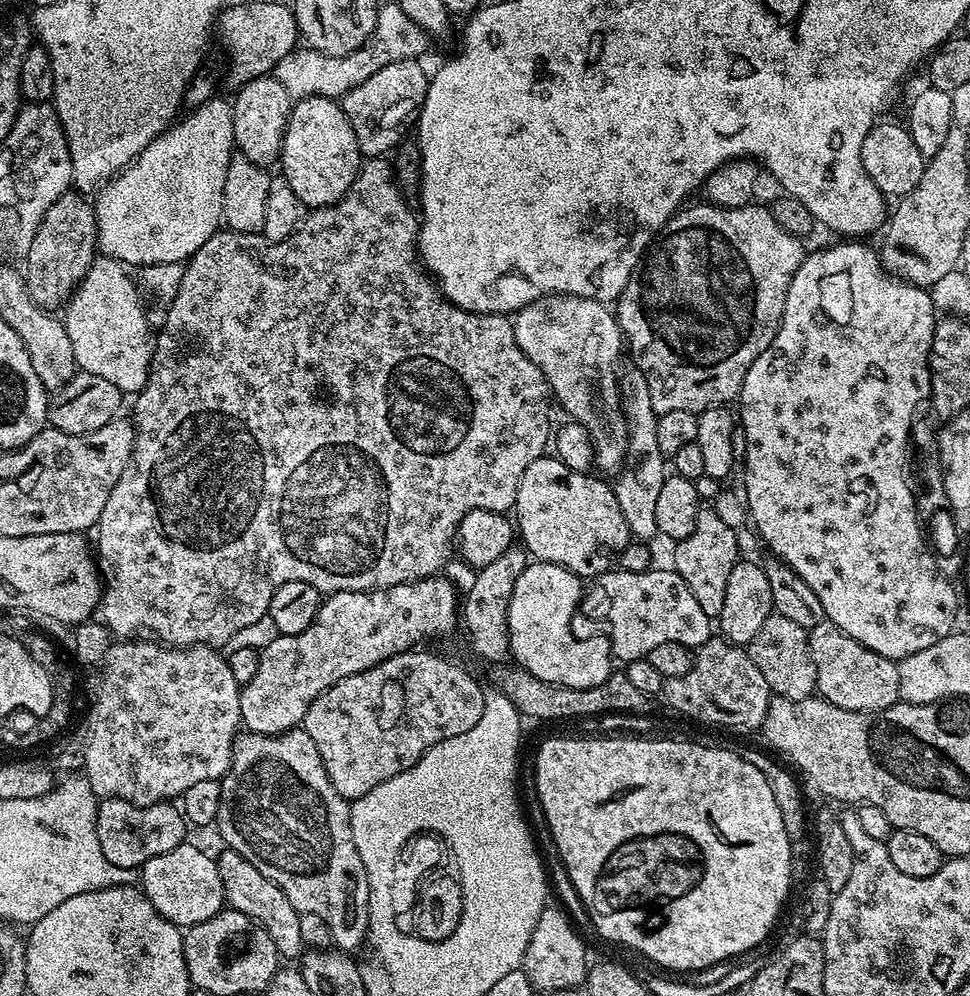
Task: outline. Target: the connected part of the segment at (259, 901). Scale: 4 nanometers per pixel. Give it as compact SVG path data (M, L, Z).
M225 847L221 856L215 857L218 872L222 878L224 898L227 907L236 912L246 914L255 924L266 930L270 938L276 943L276 951L281 957L299 957L305 951L304 928L300 925L301 913L290 902L288 895L277 884L270 882L258 866L254 866L242 854L238 854L233 848Z

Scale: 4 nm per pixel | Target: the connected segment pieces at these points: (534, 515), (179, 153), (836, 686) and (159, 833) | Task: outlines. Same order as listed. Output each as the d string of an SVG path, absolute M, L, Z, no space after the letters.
M548 454L526 466L518 486L514 520L529 557L568 568L581 578L609 571L630 543L628 523L613 485L595 480L588 472L570 470Z
M216 96L186 115L184 120L169 125L162 135L156 136L127 168L97 191L93 208L97 249L101 255L111 256L132 268L180 264L191 259L219 229L224 211L226 170L236 148L232 105Z
M827 622L811 628L808 641L816 667L816 692L823 699L855 712L884 712L900 700L897 661L862 646L862 642L854 642L854 638Z
M117 796L101 799L96 809L96 829L102 854L106 854L114 866L136 870L150 858L158 858L158 854L166 854L166 850L185 843L187 836L184 835L190 831L190 825L183 811L174 805L172 802L135 804Z

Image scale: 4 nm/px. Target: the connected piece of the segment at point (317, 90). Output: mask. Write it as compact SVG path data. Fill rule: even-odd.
M395 2L381 3L378 8L378 19L370 38L358 50L351 52L349 56L327 56L318 50L307 46L297 47L278 62L274 69L274 75L282 86L286 86L286 94L290 94L293 102L306 100L315 96L343 97L349 88L362 86L366 78L378 74L382 66L390 66L390 62L402 62L423 57L423 52L430 45L430 37L424 33Z

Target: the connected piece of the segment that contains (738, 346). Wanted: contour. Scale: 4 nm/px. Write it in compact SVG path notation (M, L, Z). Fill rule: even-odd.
M699 202L691 208L685 207L676 213L663 232L656 237L648 246L648 251L640 257L640 263L637 264L632 272L632 277L626 282L622 290L620 299L615 305L614 312L618 317L618 323L623 336L632 347L632 356L635 367L639 368L641 374L646 378L646 386L650 390L650 402L652 409L657 416L670 414L670 410L690 410L697 414L705 412L708 408L719 408L728 406L739 397L742 390L742 382L754 366L754 358L774 342L776 332L780 328L780 319L784 317L784 303L790 290L790 282L794 278L796 271L802 266L806 249L805 241L801 237L790 234L778 226L778 222L772 216L767 207L759 208L756 202L753 202L742 208L718 208L714 204Z

